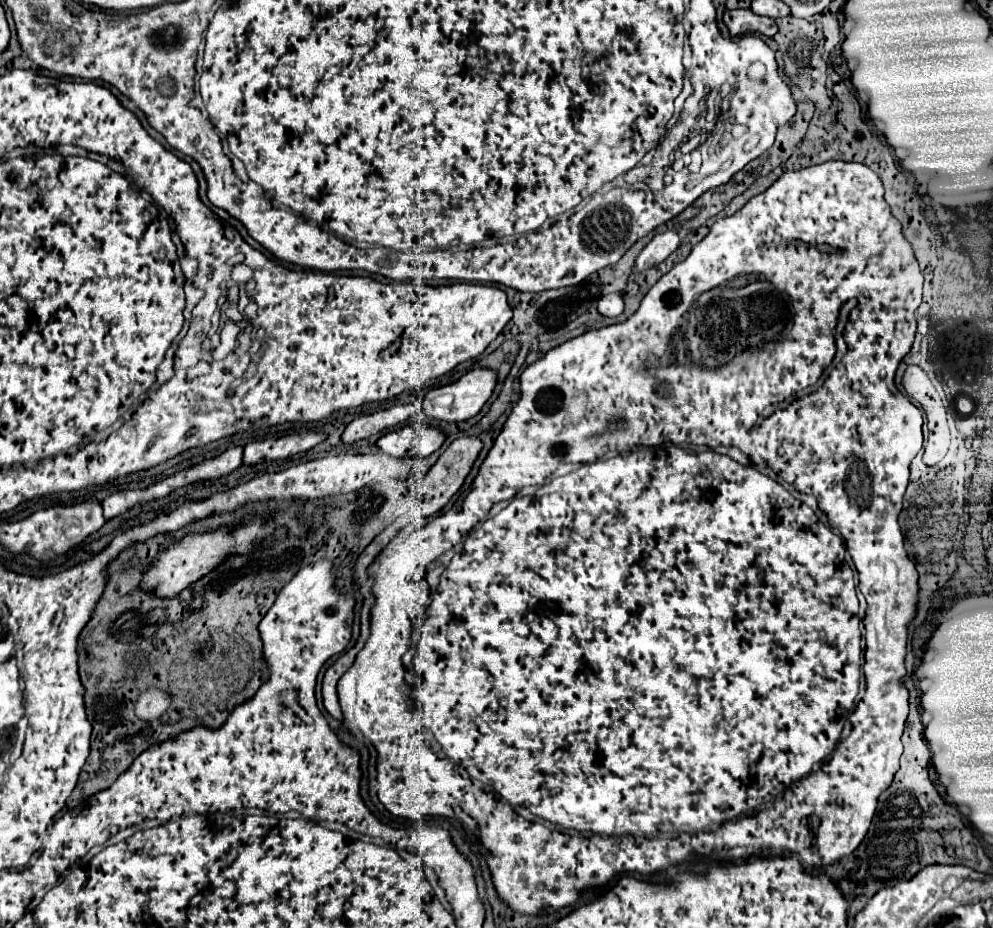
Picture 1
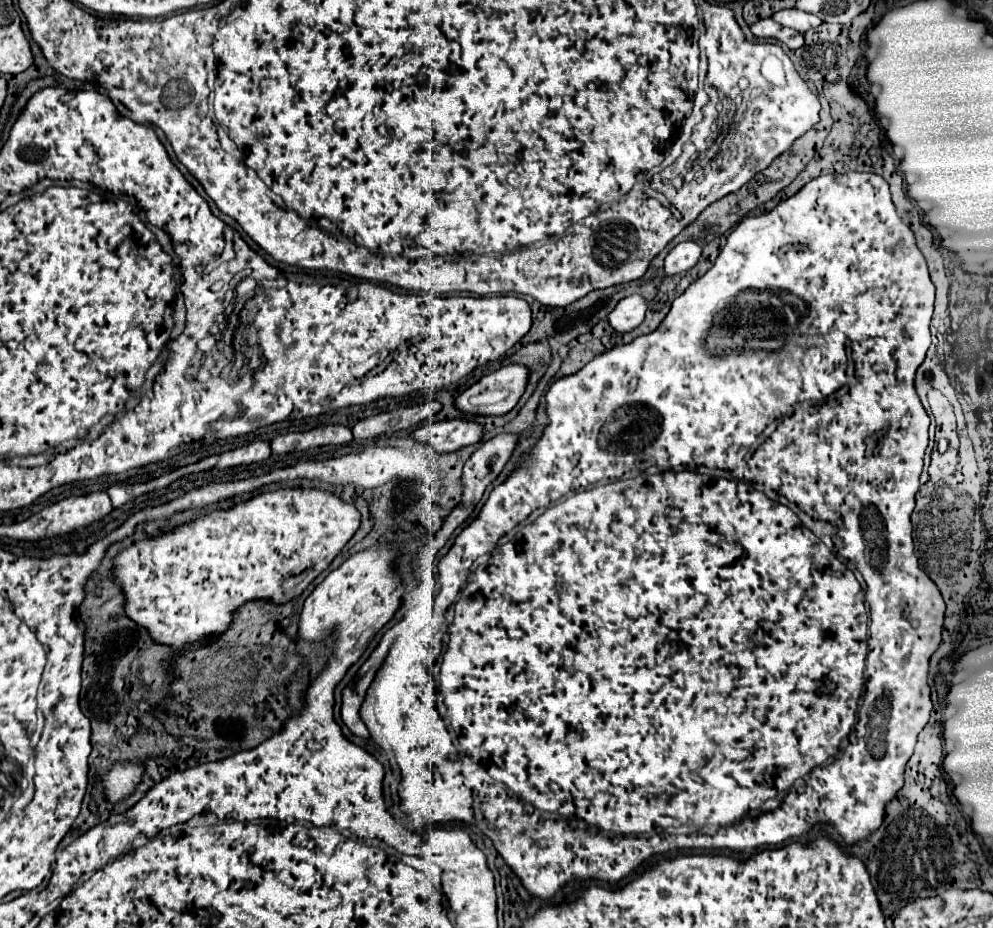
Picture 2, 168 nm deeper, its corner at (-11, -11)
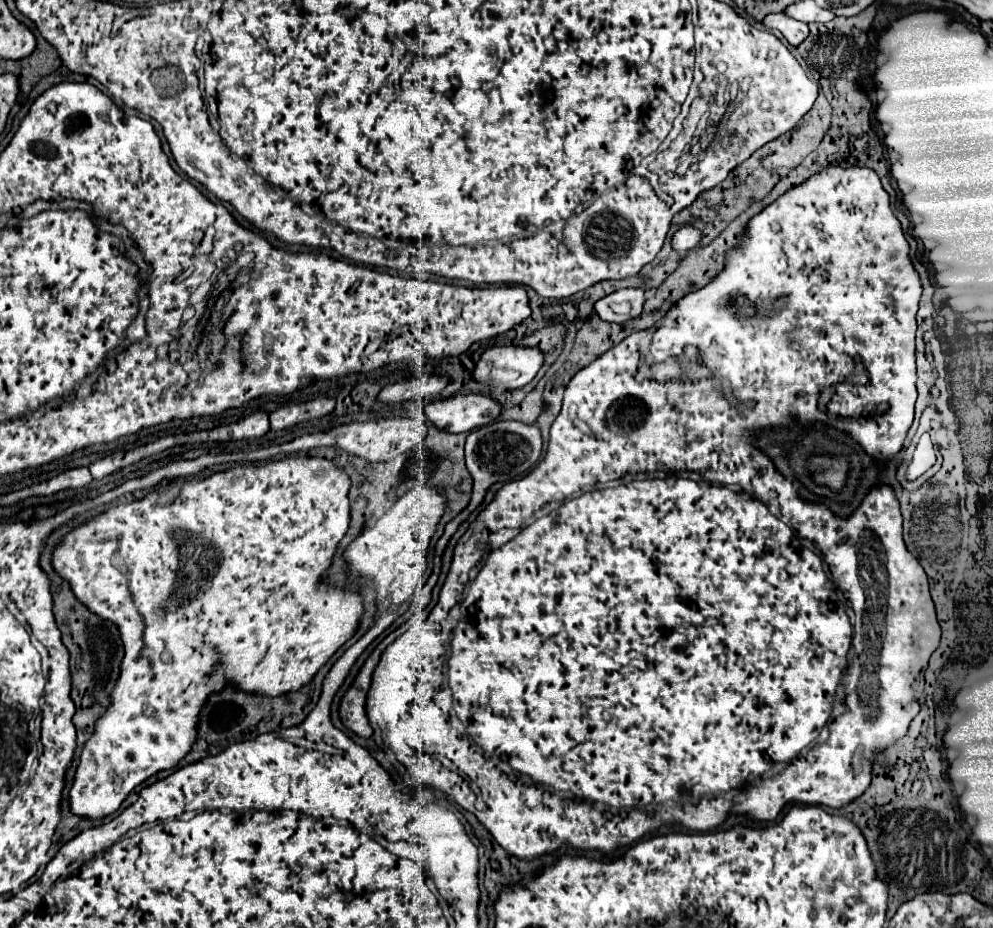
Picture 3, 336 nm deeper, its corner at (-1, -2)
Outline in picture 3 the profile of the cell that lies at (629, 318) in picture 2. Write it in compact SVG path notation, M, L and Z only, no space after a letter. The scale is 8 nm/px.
M619 289L595 303L595 313L607 323L625 323L641 313L643 289Z

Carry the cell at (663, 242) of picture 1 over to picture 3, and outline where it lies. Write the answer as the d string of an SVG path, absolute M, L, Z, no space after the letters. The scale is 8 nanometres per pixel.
M681 227L671 239L671 247L679 255L685 255L685 251L693 249L699 243L699 239L701 239L701 233L695 227Z

